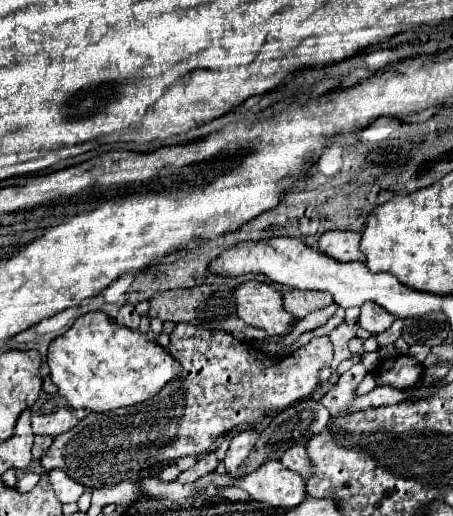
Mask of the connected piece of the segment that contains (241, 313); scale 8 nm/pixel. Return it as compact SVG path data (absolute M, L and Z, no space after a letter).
M246 281L234 291L234 297L238 317L252 327L264 329L270 337L290 333L292 325L298 321L282 307L280 293L268 283Z

